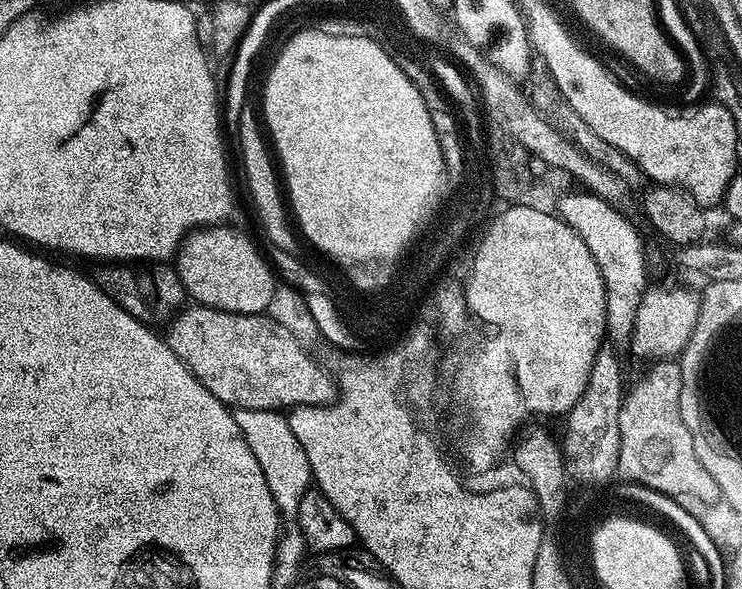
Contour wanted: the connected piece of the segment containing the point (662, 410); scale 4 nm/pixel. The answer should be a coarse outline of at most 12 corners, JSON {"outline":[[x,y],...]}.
{"outline":[[679,363],[625,391],[619,475],[719,501],[679,412]]}

